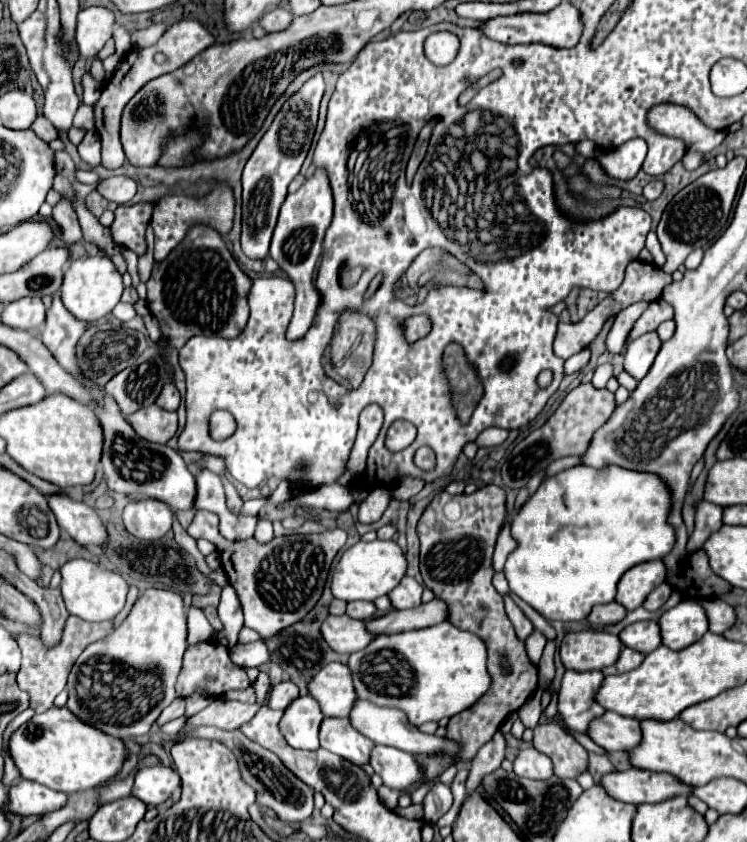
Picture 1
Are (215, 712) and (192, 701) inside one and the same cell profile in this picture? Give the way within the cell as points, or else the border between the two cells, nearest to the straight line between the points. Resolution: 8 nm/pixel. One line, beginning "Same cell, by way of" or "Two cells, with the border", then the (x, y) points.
Two cells, with the border (189, 718), (191, 716), (194, 716), (195, 714), (198, 714), (201, 710), (204, 710), (214, 700), (214, 697)

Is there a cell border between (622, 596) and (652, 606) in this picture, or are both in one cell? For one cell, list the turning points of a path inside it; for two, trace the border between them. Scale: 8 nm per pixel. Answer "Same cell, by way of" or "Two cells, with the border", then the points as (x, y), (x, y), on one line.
Two cells, with the border (642, 606), (647, 596), (657, 586), (665, 582)

